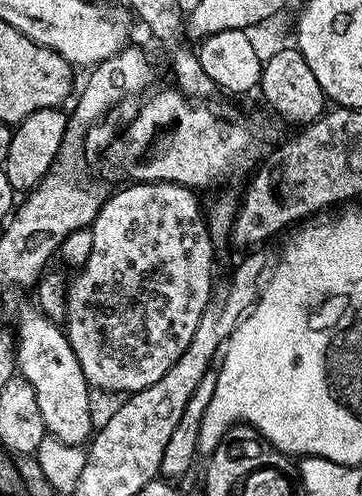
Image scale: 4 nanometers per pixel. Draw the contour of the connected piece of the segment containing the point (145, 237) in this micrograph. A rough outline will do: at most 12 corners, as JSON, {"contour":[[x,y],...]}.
{"contour":[[194,190],[108,194],[65,334],[88,387],[134,393],[213,294]]}

